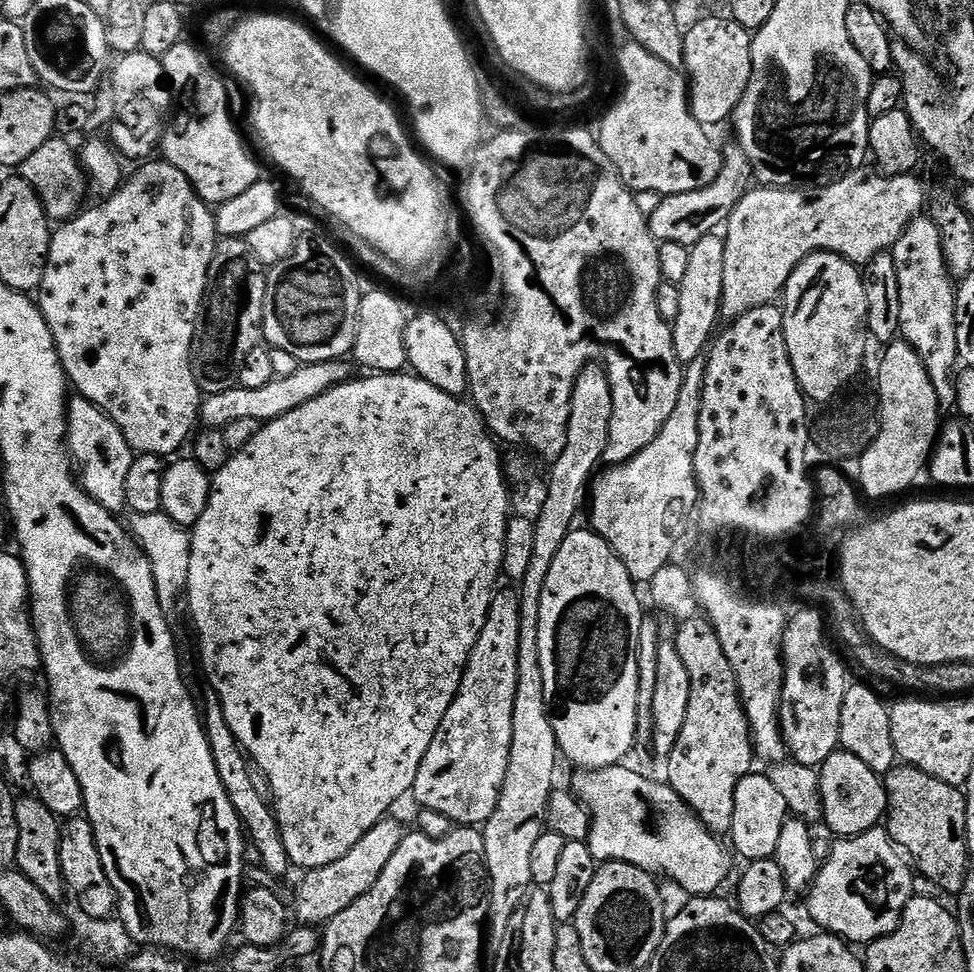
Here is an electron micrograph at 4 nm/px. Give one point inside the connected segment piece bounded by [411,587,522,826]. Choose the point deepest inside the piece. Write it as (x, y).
(462, 774)

